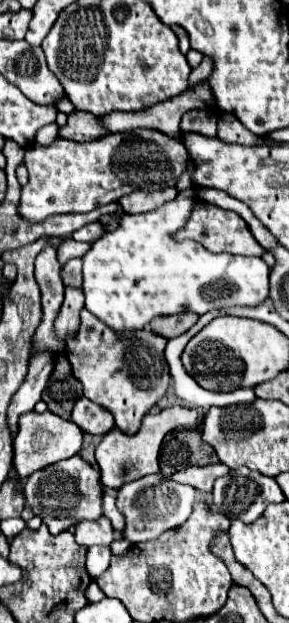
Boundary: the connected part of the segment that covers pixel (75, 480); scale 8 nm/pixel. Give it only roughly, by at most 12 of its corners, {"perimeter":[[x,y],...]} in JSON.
{"perimeter":[[79,455],[31,473],[25,499],[53,535],[101,517]]}

